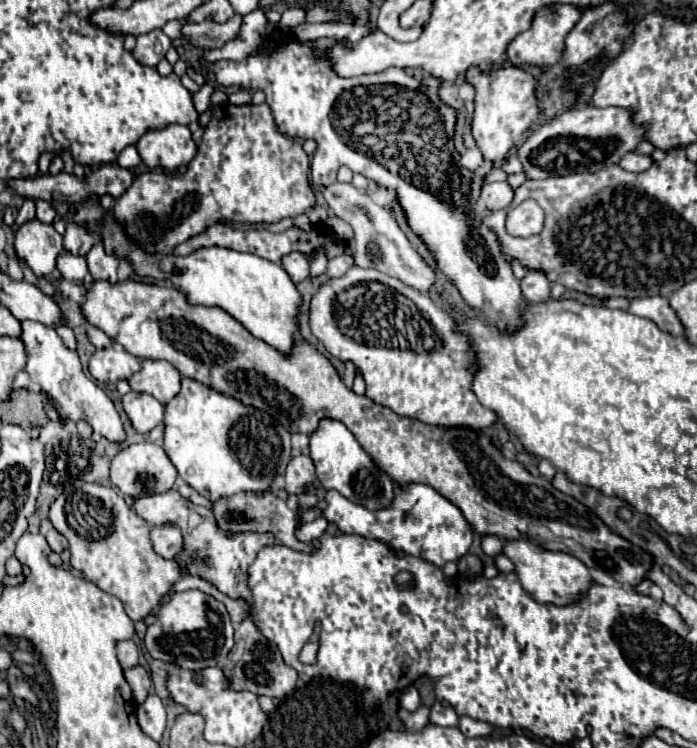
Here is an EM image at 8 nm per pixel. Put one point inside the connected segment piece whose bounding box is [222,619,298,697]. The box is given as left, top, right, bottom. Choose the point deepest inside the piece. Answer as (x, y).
(254, 664)

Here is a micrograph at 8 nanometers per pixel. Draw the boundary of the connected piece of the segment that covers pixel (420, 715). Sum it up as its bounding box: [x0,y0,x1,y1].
[398,705,428,731]

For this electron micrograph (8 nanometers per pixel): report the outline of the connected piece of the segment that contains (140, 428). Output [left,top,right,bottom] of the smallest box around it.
[122,391,164,435]

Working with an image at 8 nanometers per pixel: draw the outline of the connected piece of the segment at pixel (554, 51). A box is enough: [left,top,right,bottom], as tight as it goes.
[508,5,580,67]

